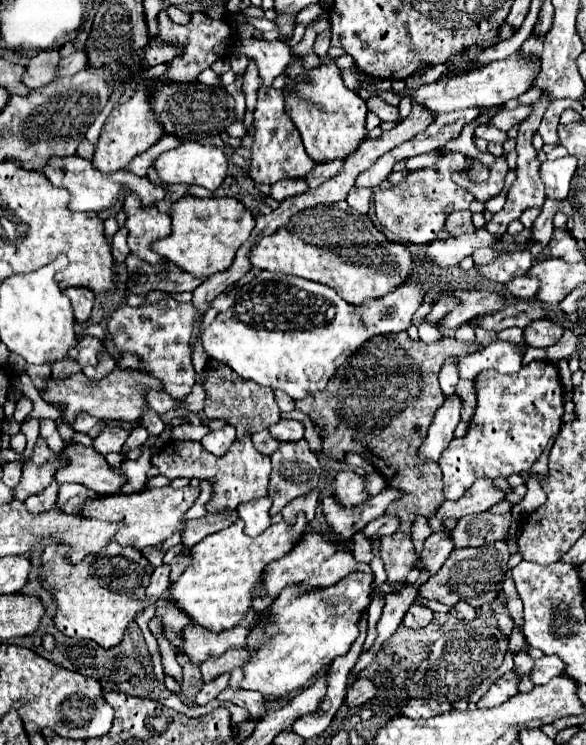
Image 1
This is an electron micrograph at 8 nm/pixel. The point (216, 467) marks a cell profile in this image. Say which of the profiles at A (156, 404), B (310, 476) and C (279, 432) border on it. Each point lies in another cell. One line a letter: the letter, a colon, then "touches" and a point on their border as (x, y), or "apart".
A: apart
B: touches (269, 475)
C: apart

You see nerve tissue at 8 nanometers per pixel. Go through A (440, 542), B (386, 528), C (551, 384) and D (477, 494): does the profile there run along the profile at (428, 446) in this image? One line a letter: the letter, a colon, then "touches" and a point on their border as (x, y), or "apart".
A: apart
B: apart
C: touches (445, 449)
D: apart

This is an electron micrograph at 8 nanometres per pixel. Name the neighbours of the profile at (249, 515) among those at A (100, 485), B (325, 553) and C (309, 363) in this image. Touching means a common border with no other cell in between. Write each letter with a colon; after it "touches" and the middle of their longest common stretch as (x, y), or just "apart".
A: apart
B: apart
C: apart

